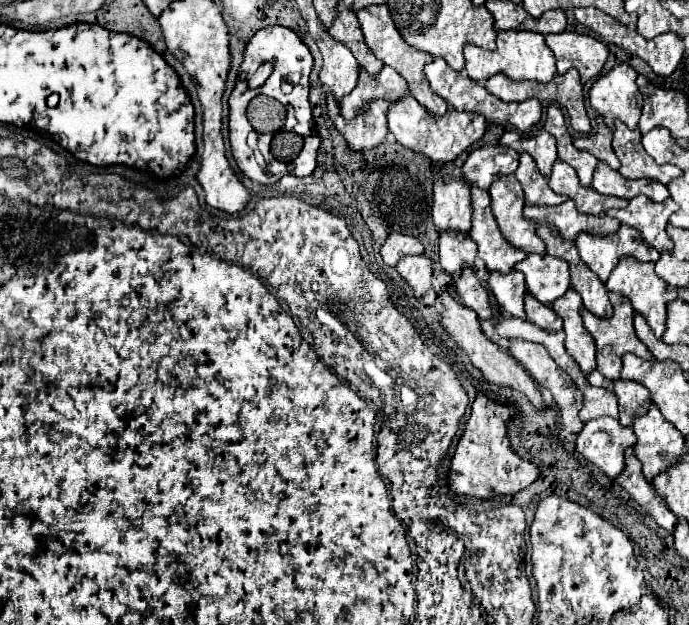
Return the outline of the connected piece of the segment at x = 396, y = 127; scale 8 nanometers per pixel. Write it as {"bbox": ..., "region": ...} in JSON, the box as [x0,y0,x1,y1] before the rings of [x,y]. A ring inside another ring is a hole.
{"bbox":[387,94,485,162],"region":[[[411,94],[393,102],[387,110],[389,132],[397,138],[397,142],[409,150],[421,152],[435,162],[449,162],[455,160],[463,150],[475,144],[485,134],[485,118],[477,112],[459,112],[455,108],[447,110],[443,116],[435,116],[427,112]]]}

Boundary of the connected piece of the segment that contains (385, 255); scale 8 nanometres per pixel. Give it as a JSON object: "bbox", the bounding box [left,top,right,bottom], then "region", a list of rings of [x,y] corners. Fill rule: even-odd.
{"bbox":[381,232,425,266],"region":[[[391,232],[385,240],[385,244],[381,246],[381,258],[387,266],[395,266],[403,256],[423,254],[423,252],[425,252],[425,248],[419,238],[405,236],[399,232]]]}

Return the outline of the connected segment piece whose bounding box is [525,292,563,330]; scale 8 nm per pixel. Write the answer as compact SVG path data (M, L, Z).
M529 292L525 294L525 312L527 312L527 320L537 324L539 328L545 328L545 330L561 330L563 328L561 318L549 306L537 302L537 298L533 298Z

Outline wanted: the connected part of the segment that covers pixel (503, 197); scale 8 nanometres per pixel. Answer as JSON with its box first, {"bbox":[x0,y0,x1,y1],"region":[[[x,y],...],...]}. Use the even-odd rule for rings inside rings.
{"bbox":[489,174,545,254],"region":[[[513,174],[501,176],[489,186],[489,194],[493,214],[507,240],[527,254],[545,254],[545,244],[535,232],[535,222],[523,216],[525,196],[519,180]]]}

